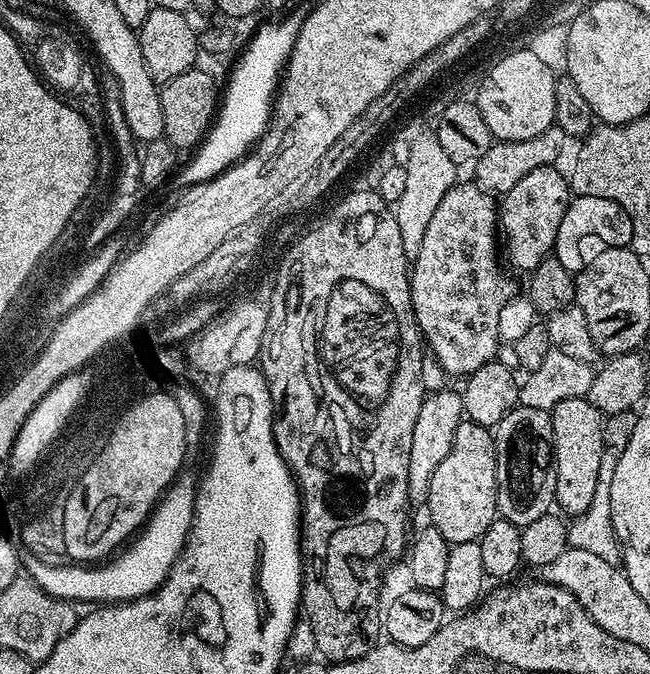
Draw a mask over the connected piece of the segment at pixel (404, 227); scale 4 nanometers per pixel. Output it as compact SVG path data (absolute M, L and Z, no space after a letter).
M425 130L412 140L403 167L406 170L406 190L392 209L395 222L398 223L398 230L401 231L403 252L411 260L418 254L427 223L437 210L438 203L445 197L446 190L457 183L458 166L446 154L446 150L442 149L442 144L438 141L436 134Z

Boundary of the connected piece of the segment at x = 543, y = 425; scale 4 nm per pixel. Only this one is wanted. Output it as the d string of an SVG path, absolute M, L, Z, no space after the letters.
M514 407L494 429L496 442L496 511L518 525L526 525L553 511L556 463L552 457L552 418L549 410Z

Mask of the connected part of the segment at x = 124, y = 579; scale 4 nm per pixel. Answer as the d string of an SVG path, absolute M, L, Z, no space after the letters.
M186 466L180 470L160 497L156 507L152 509L152 515L139 529L138 535L115 558L99 566L73 566L71 563L50 566L34 554L24 552L23 571L31 576L35 584L42 586L42 590L69 602L77 602L76 600L127 602L137 600L139 596L153 595L170 574L188 539L196 505L196 490L199 487L197 473L194 474L190 468Z

